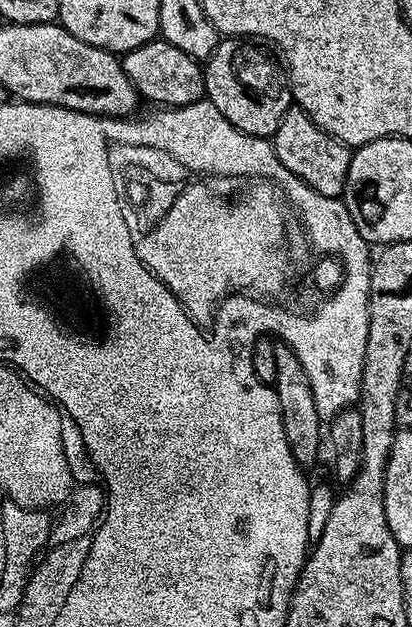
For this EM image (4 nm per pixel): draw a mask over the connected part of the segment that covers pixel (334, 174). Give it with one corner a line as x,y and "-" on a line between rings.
292,108
285,112
277,132
273,135
273,145
277,160
293,172
309,188
321,192
321,196
338,198
345,188
345,180
351,163
352,147
344,142
338,142
333,136
329,136
305,111

